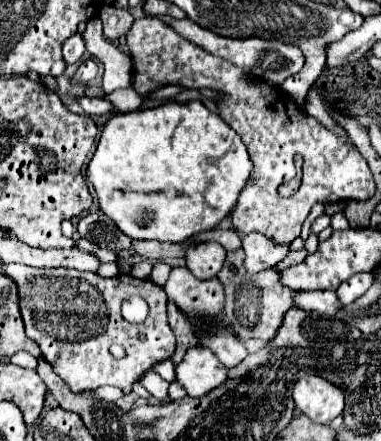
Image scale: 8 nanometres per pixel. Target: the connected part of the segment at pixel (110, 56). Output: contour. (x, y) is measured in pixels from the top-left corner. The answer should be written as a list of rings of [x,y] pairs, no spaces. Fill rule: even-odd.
[[[87,24],[82,33],[86,51],[104,65],[103,91],[109,94],[116,89],[130,87],[132,63],[126,53],[120,53],[112,43],[104,39],[102,24]]]

